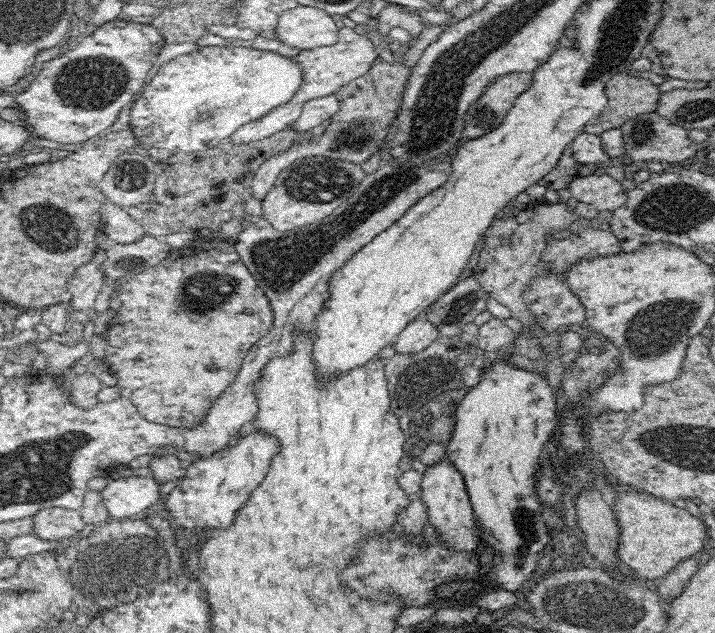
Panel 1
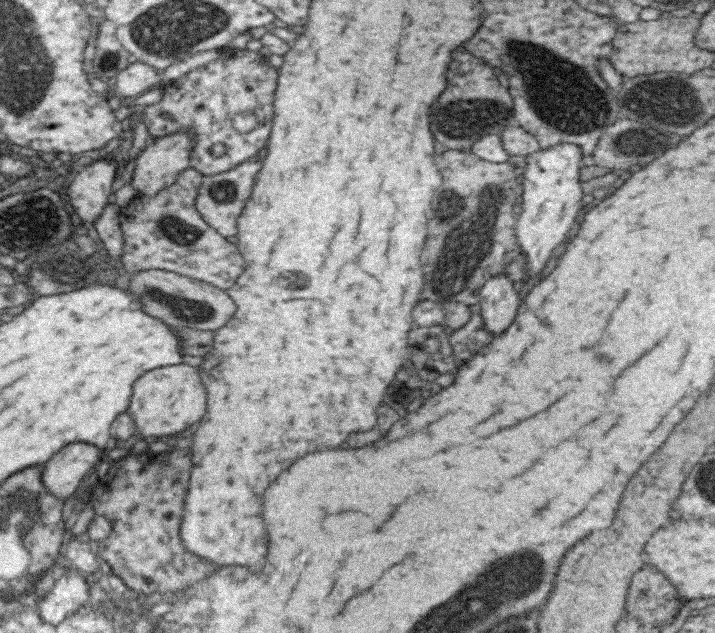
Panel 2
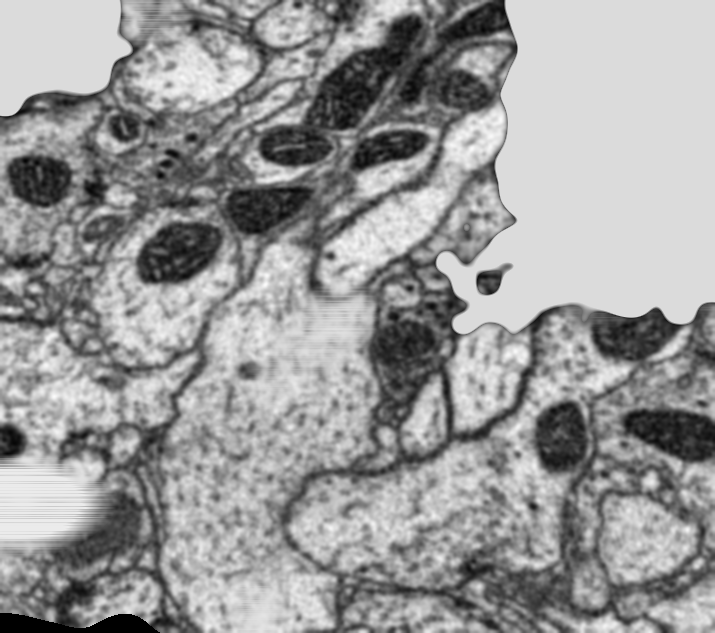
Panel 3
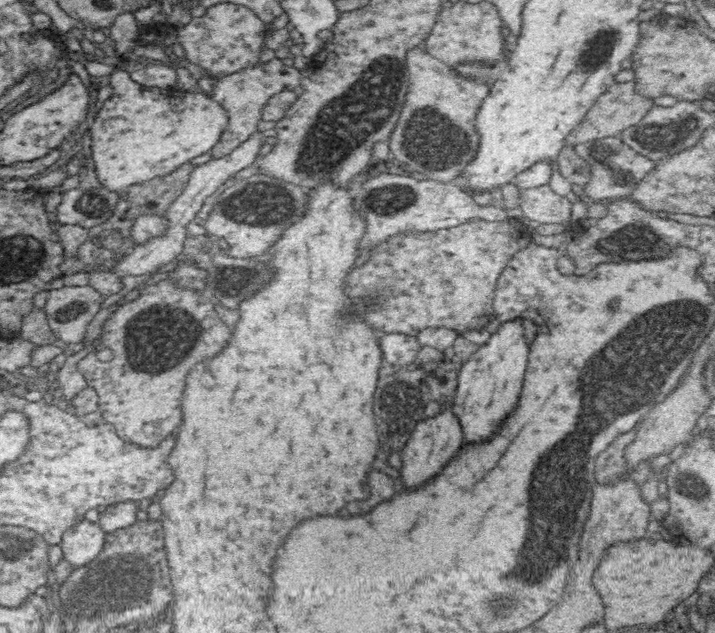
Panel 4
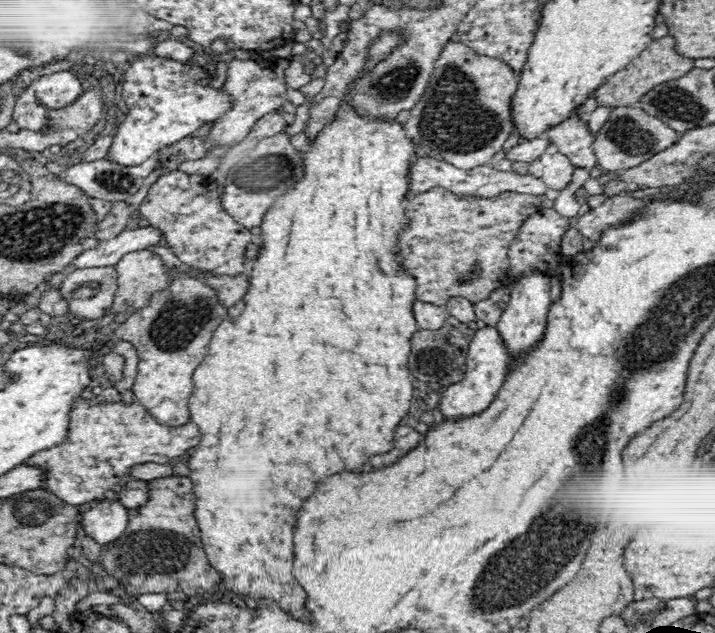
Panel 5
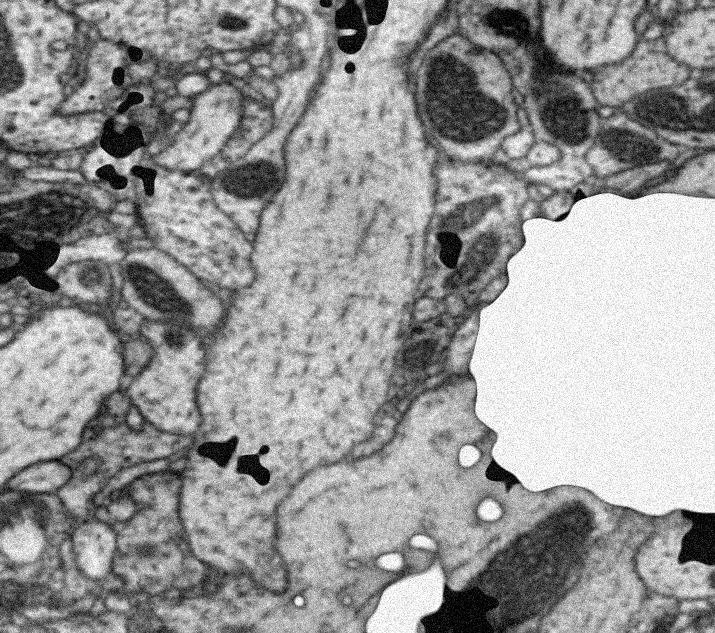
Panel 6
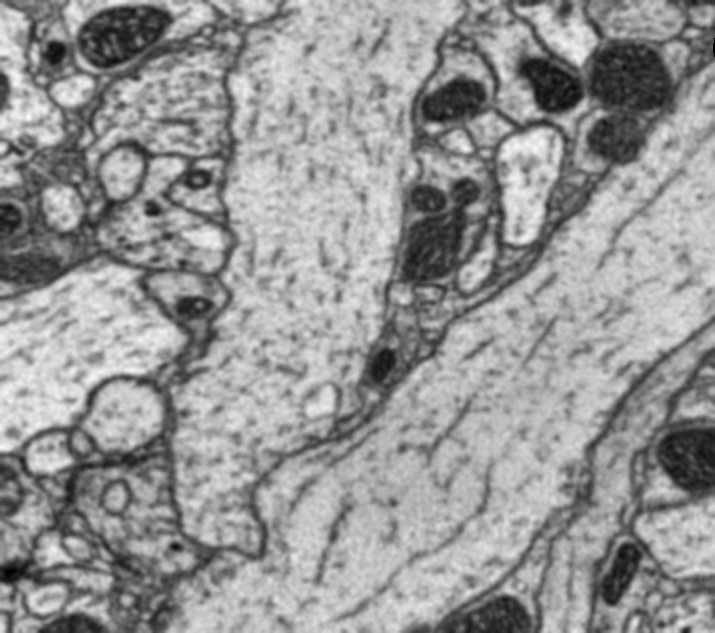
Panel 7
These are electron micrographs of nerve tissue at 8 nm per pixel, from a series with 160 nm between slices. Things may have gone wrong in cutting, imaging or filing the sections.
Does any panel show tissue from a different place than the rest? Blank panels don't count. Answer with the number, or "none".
none

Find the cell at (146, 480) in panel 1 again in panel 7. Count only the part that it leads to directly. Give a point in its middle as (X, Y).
(49, 600)

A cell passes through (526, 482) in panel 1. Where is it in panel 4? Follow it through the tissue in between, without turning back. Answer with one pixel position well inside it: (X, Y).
(489, 385)

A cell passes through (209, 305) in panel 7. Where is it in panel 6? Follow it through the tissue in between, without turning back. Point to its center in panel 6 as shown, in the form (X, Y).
(155, 284)

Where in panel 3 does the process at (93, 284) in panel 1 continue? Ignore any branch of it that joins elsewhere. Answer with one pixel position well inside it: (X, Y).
(65, 253)

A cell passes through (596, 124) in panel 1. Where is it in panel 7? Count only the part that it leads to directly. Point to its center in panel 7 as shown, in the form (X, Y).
(643, 15)

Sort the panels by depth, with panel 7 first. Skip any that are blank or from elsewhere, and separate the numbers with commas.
7, 2, 6, 5, 4, 3, 1

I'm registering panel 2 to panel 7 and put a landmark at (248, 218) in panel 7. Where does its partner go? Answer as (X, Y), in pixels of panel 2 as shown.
(255, 240)

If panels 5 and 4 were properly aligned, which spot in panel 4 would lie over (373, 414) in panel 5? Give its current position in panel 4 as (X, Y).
(337, 448)

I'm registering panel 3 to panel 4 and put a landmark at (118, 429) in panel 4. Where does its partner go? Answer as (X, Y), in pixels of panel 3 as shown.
(117, 358)

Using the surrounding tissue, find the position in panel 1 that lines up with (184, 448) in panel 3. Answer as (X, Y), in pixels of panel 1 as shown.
(219, 488)

